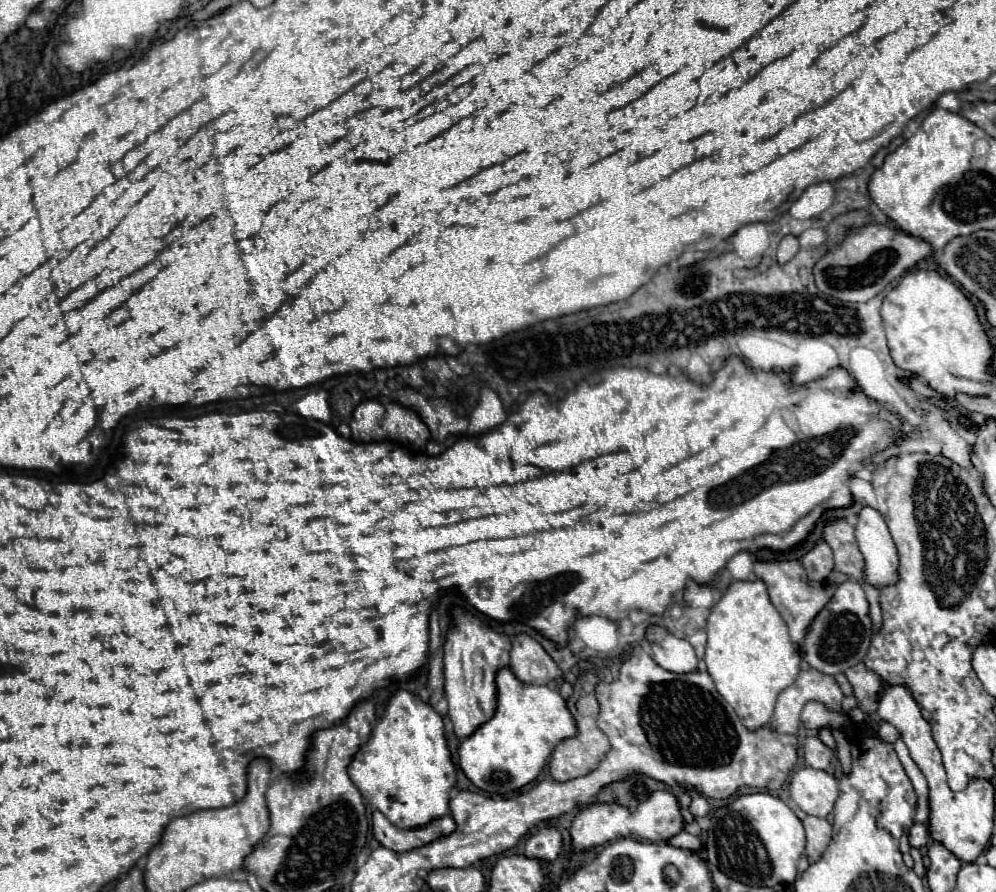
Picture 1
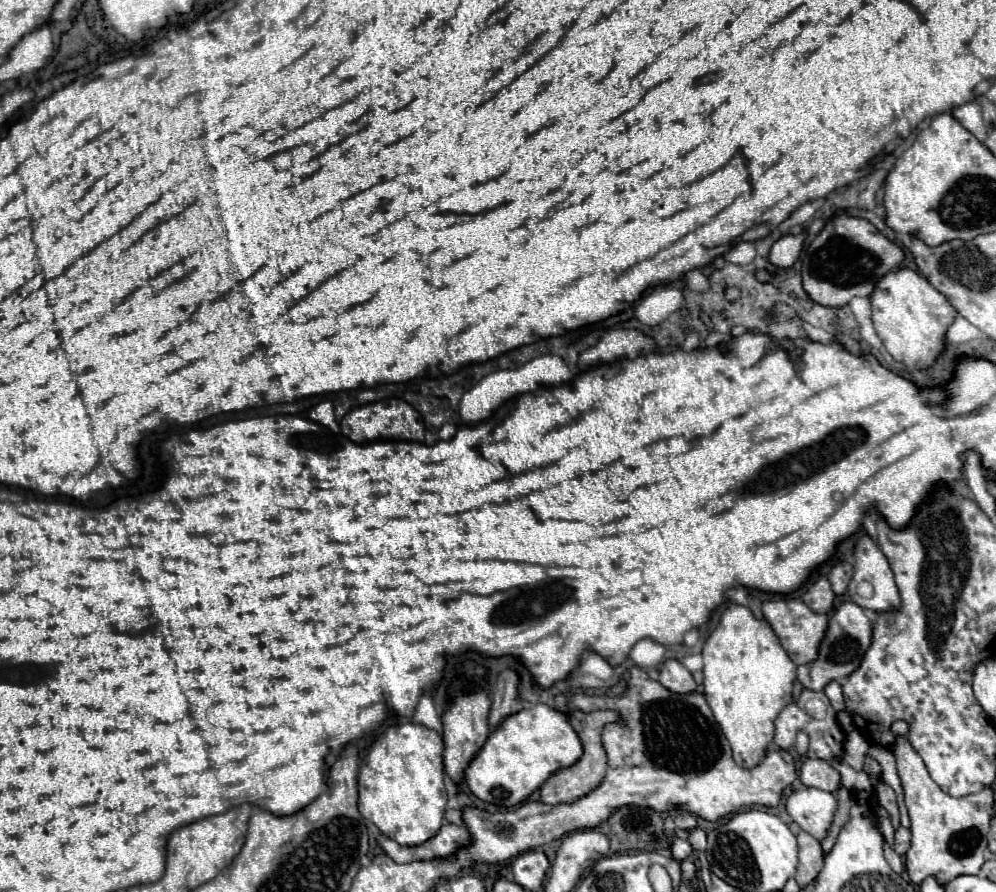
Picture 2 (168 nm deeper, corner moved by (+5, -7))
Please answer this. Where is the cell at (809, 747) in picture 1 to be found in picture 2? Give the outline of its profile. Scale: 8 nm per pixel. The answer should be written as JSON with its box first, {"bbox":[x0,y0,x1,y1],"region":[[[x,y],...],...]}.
{"bbox":[800,759,840,793],"region":[[[806,759],[800,769],[800,781],[806,787],[816,787],[834,793],[840,787],[840,773],[822,759]]]}

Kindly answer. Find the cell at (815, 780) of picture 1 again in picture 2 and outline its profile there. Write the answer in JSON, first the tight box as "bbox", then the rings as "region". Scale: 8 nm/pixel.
{"bbox":[786,787,838,841],"region":[[[812,787],[792,791],[792,795],[786,801],[786,811],[792,817],[792,821],[798,823],[802,831],[810,833],[818,841],[826,837],[836,809],[838,801],[832,793]]]}

